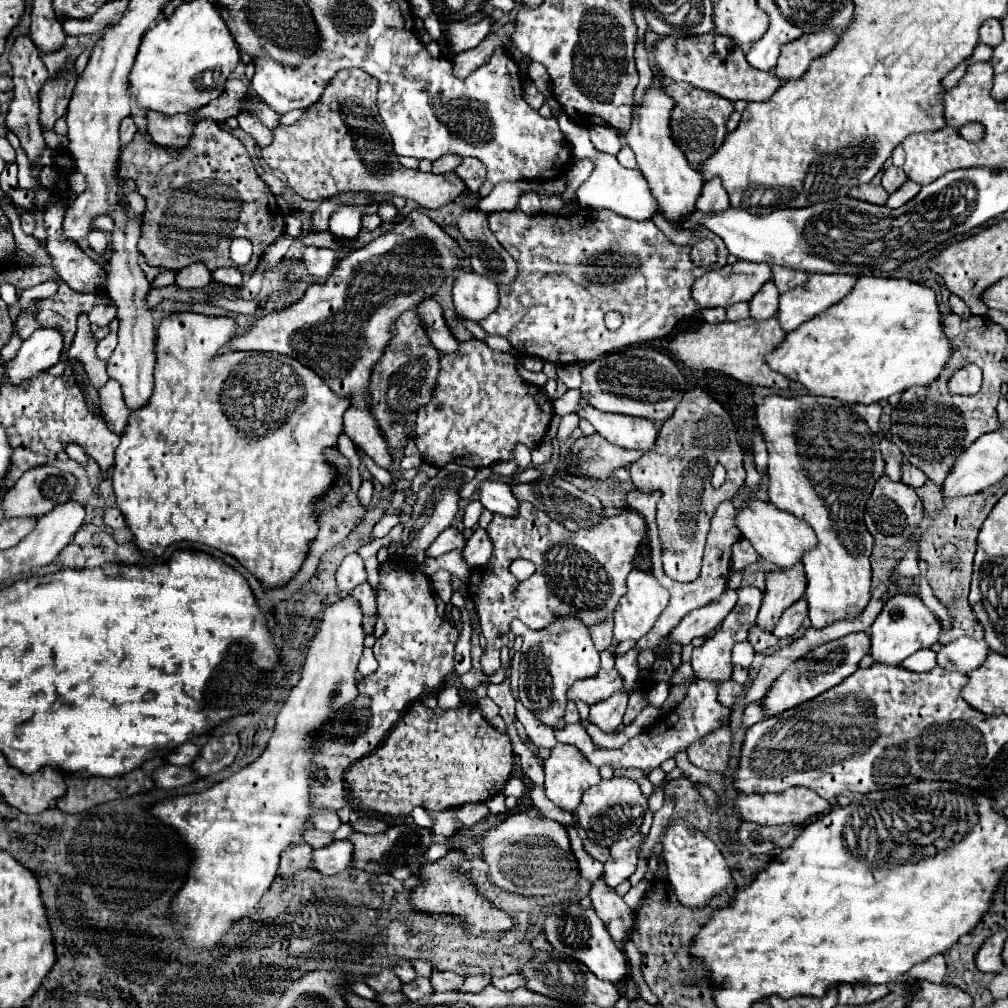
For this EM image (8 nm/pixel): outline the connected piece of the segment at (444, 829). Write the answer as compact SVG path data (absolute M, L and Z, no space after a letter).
M457 809L435 811L435 813L431 813L431 815L433 815L433 821L435 821L433 833L435 833L437 837L447 837L447 835L451 835L451 833L459 827L459 823L453 819L453 813L455 813L455 811L457 811Z

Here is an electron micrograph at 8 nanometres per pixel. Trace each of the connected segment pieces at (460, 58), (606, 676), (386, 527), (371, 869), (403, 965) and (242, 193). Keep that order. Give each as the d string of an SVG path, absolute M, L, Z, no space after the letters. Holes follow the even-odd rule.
M507 23L501 29L499 35L489 35L477 47L473 47L473 49L461 53L461 55L455 55L451 59L451 63L453 63L453 75L457 79L465 79L475 69L479 69L481 65L485 65L489 61L489 55L493 53L495 47L505 47L509 43L511 33L513 33L513 27L515 27L515 23Z
M599 669L597 675L573 683L567 691L567 699L585 701L585 703L593 705L593 703L613 695L613 691L623 691L623 681L621 681L619 673L615 669L611 669L611 671Z
M385 515L385 517L373 527L373 539L385 537L397 523L399 523L399 515Z
M415 823L409 825L393 825L385 833L379 835L363 835L363 833L353 833L347 837L347 841L353 843L353 859L351 865L367 871L367 873L389 873L391 869L397 867L413 867L419 865L423 853L429 849L429 843L433 839L433 833L427 829L417 827Z
M399 961L399 963L393 967L393 973L395 973L403 983L409 983L409 981L415 977L415 969L411 967L409 961Z
M211 119L195 123L191 145L185 151L165 151L163 147L147 143L141 135L135 135L135 139L121 151L119 175L123 181L133 181L135 191L147 201L143 213L145 227L139 249L149 267L179 271L183 267L189 267L191 263L203 263L209 271L215 271L219 267L235 267L241 273L253 273L265 249L285 233L285 215L277 211L277 199L259 181L259 175L245 147L239 143L239 139L233 137L233 133L223 131L219 123L213 123ZM233 237L247 237L253 243L253 257L247 265L237 265L229 259L229 243Z

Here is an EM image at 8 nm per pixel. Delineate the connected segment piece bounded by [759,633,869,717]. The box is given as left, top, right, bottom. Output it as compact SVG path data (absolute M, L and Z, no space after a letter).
M851 633L845 635L841 639L829 641L825 645L821 645L821 655L823 659L819 661L809 661L809 659L799 659L795 661L789 669L785 669L767 689L765 697L759 701L761 707L765 709L765 717L773 717L773 715L781 715L783 711L797 707L821 693L825 693L827 689L839 685L843 679L847 679L851 673L857 671L859 661L869 653L869 637L865 633Z

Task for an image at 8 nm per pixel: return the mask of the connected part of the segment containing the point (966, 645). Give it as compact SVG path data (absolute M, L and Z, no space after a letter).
M959 637L937 651L937 665L947 671L959 671L967 675L985 661L987 653L989 647L985 641L975 641L973 637Z

